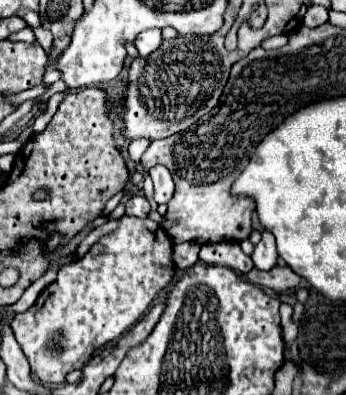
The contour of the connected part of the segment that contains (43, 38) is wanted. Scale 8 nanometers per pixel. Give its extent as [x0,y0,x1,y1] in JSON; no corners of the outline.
[33,28,53,54]

